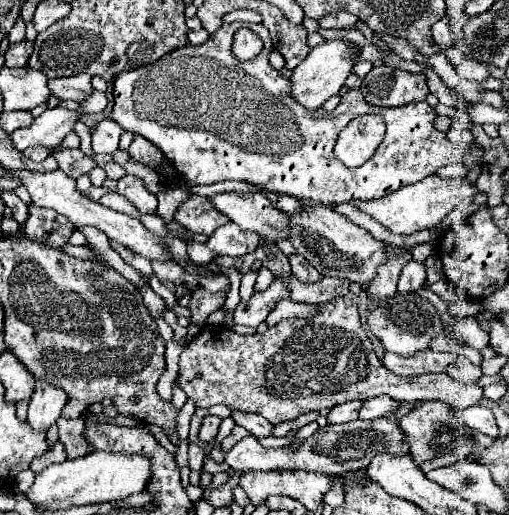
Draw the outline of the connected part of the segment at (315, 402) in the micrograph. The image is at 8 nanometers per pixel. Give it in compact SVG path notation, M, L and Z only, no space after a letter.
M338 297L324 303L322 311L314 319L286 319L262 334L238 335L224 325L206 325L180 355L178 385L198 409L208 409L222 403L232 411L258 413L276 425L288 419L296 419L298 415L308 411L324 411L338 403L346 403L352 399L370 399L378 395L388 395L396 401L408 403L420 399L442 399L458 409L468 409L480 403L484 397L480 385L458 383L446 373L420 375L414 379L402 379L390 373L384 365L380 365L372 343L360 325L358 307L352 297Z

